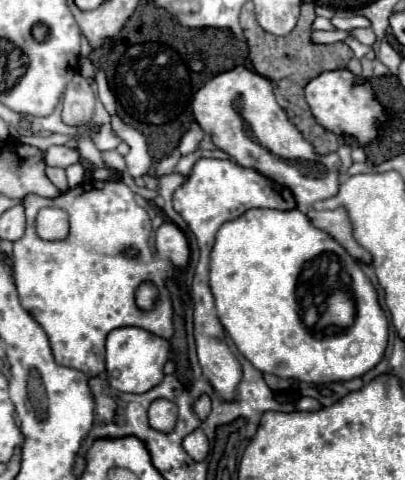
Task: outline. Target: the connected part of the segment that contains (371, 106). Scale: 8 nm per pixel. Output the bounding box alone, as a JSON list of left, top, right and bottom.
[305,69,387,147]

